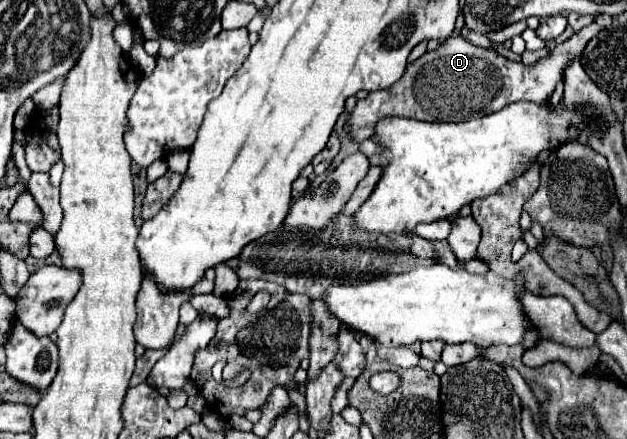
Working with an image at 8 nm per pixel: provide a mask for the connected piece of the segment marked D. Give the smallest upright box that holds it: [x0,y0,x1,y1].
[350,23,600,143]

